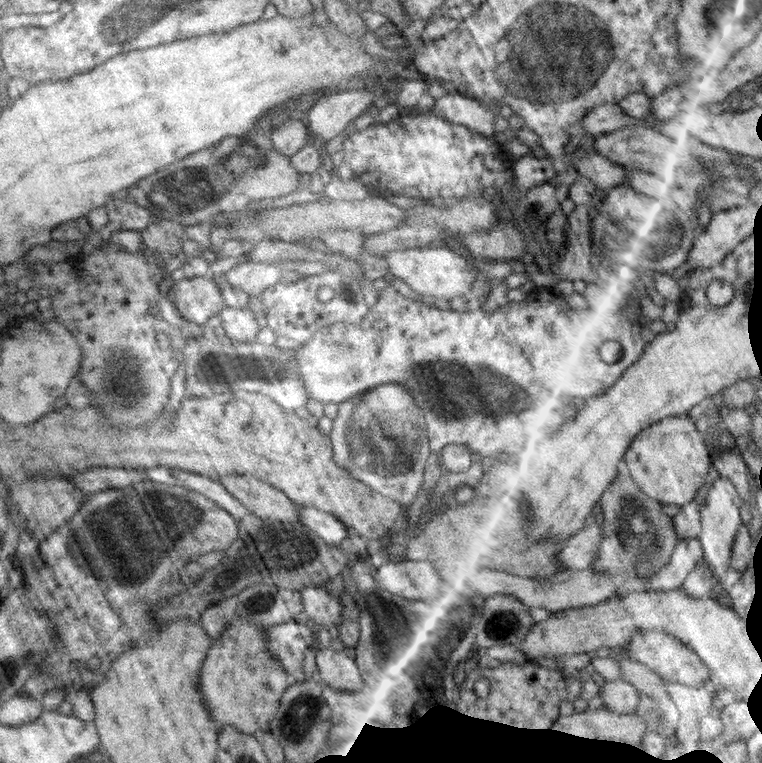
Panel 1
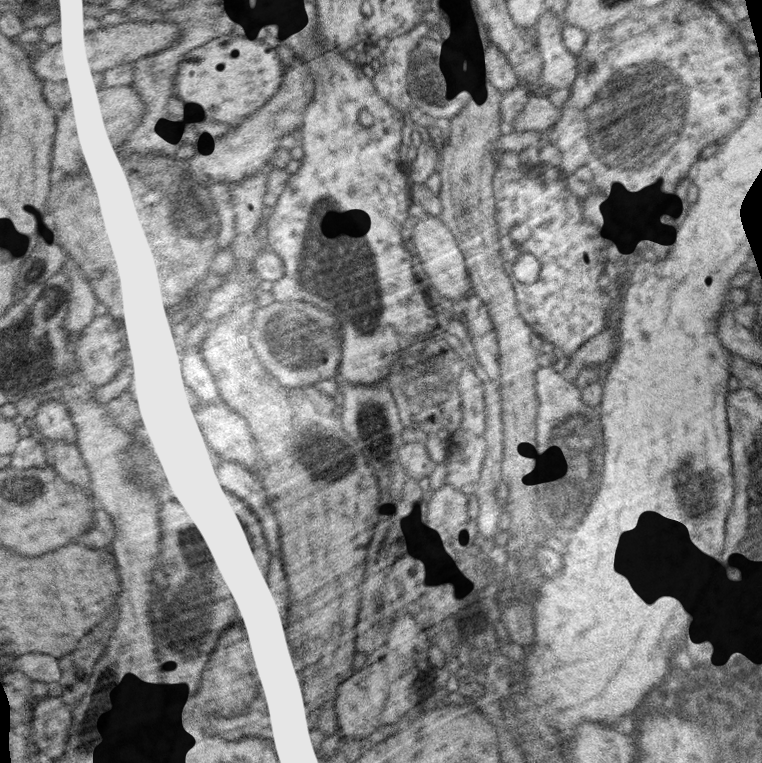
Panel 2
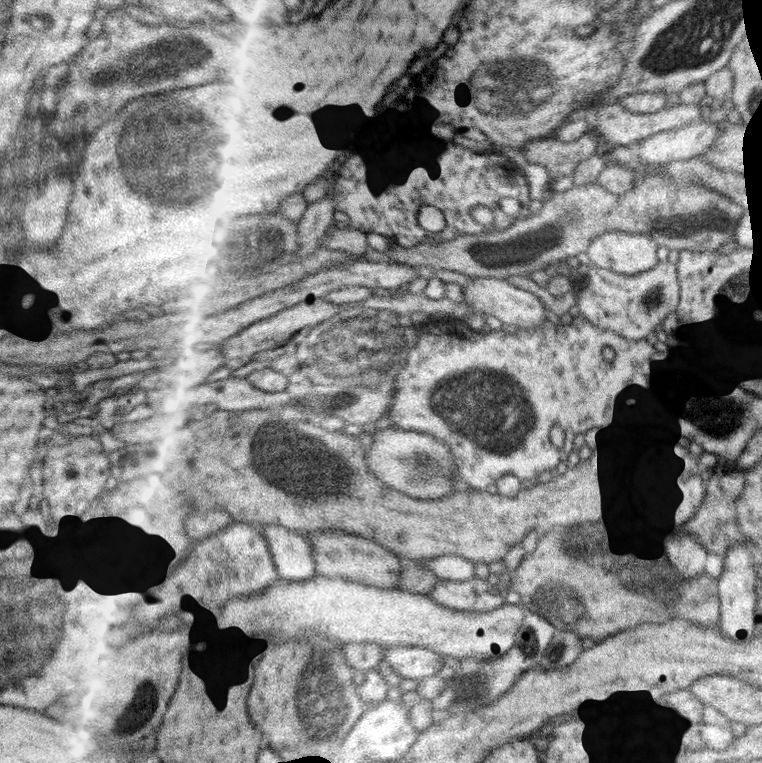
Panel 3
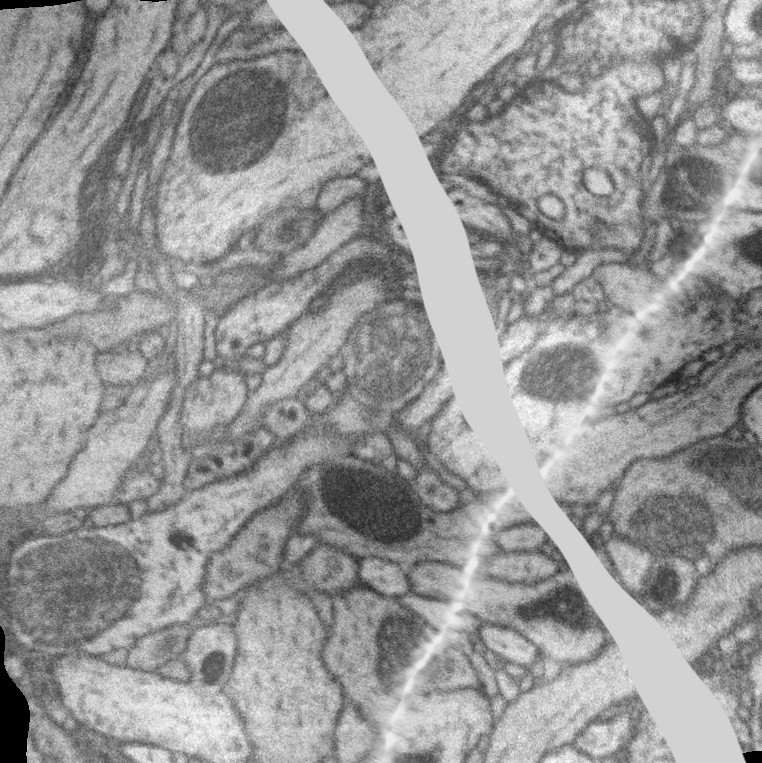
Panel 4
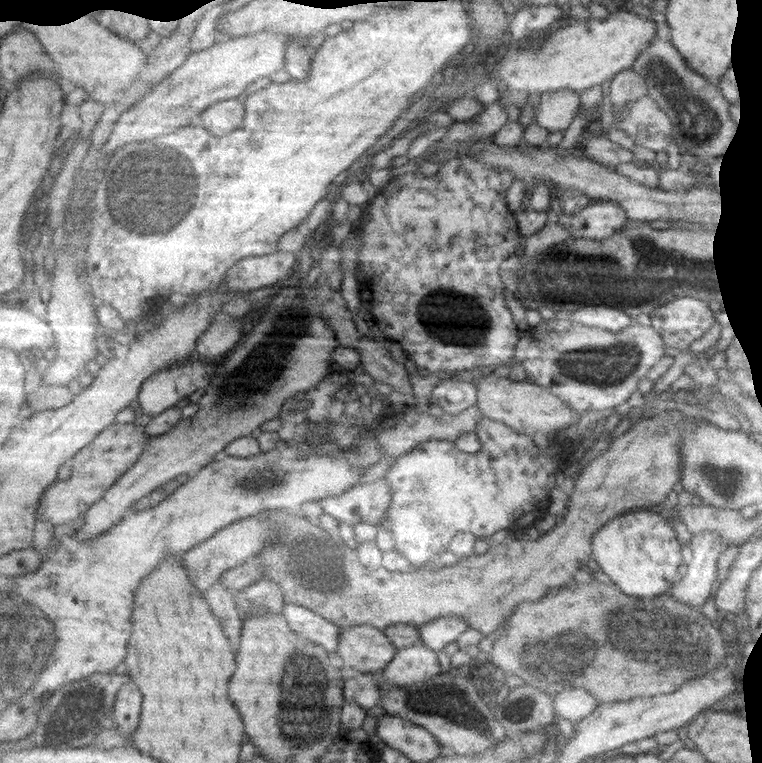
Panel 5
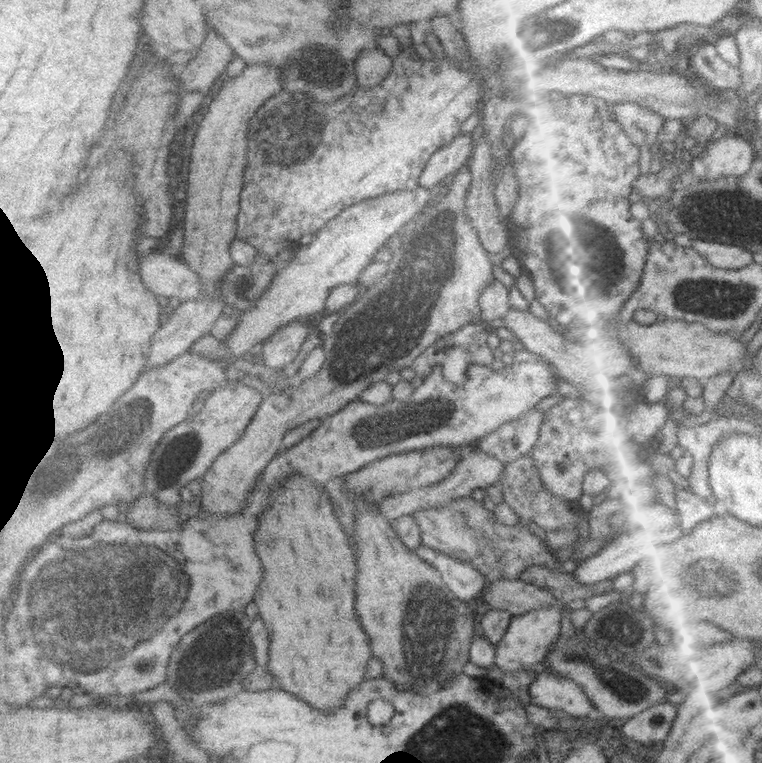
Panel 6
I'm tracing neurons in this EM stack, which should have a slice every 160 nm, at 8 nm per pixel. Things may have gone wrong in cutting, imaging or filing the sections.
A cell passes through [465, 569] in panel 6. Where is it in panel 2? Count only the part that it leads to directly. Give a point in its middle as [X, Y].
[231, 475]

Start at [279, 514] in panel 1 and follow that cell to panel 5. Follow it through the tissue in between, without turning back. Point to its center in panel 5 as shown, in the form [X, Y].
[368, 648]

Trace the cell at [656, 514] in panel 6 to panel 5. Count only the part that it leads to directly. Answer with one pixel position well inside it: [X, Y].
[439, 634]

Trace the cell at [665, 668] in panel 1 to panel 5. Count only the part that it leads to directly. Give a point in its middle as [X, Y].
[725, 741]

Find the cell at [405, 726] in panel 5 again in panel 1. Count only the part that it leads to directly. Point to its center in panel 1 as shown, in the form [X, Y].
[326, 610]

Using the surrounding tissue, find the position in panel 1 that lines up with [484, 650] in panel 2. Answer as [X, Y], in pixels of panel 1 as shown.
[50, 270]

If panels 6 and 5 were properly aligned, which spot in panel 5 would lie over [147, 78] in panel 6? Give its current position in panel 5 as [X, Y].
[17, 133]

